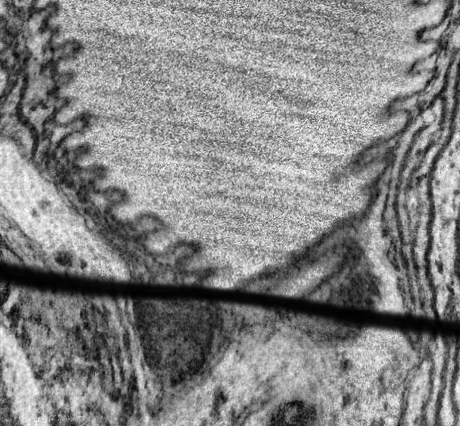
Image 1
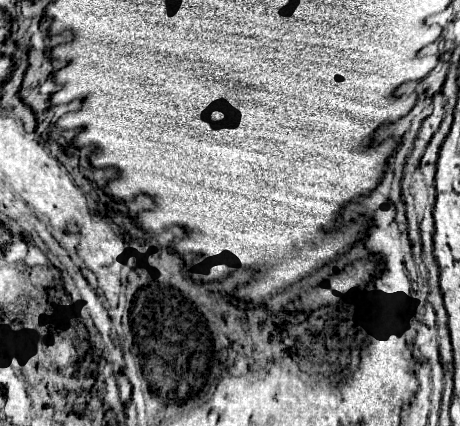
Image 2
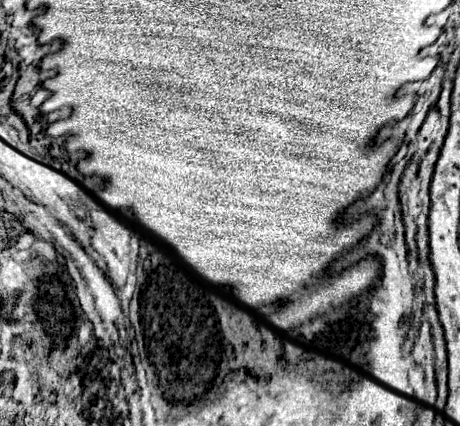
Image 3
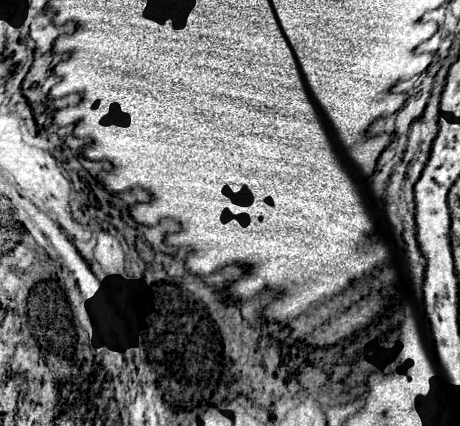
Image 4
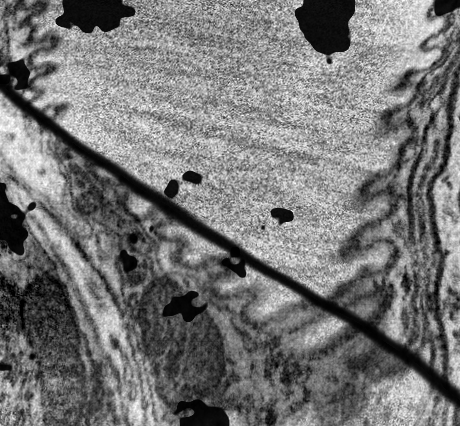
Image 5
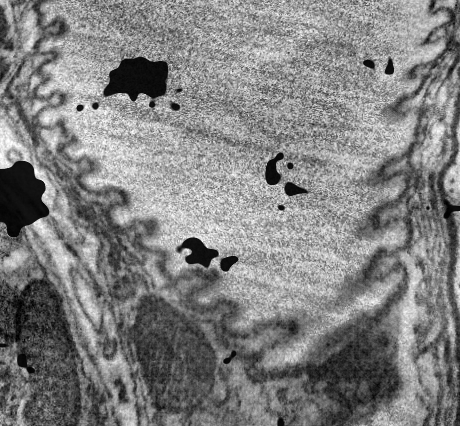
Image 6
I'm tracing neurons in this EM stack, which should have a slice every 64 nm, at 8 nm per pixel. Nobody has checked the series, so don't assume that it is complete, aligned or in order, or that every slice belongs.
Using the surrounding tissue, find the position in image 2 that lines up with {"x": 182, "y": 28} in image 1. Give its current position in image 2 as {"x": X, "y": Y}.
{"x": 183, "y": 21}

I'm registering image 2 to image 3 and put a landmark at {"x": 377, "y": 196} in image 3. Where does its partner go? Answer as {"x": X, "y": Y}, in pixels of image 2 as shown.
{"x": 384, "y": 186}

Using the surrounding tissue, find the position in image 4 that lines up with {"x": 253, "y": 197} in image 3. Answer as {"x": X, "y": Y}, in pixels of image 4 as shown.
{"x": 282, "y": 175}

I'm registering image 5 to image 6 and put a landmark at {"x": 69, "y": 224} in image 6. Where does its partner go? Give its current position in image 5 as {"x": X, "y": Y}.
{"x": 75, "y": 217}

